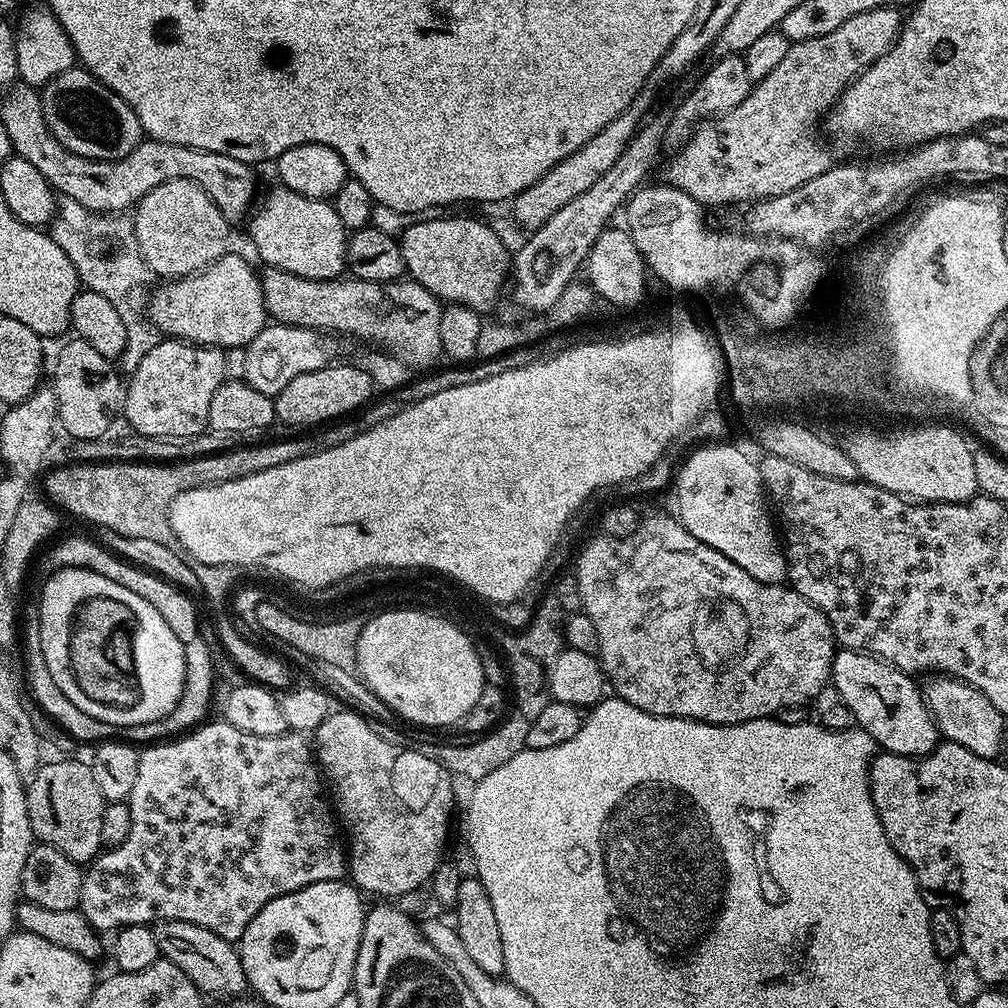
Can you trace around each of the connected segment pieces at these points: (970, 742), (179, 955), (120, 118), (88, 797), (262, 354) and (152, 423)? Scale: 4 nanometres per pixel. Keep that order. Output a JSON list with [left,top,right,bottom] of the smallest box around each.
[[926,674,1006,759],[152,920,249,998],[39,66,142,160],[25,758,106,866],[242,322,329,398],[122,338,226,440]]

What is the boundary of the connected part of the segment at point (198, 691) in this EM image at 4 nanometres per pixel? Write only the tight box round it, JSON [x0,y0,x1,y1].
[22,602,216,746]

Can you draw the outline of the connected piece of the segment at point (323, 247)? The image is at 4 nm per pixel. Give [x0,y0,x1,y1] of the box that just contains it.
[247,186,349,280]

